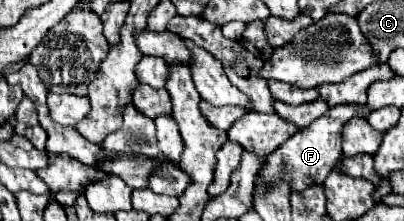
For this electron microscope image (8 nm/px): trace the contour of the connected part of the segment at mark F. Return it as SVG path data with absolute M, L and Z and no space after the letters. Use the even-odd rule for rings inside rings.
M338 104L326 112L326 116L320 116L310 124L310 128L298 130L282 148L278 148L274 154L268 156L264 168L258 172L258 180L264 184L274 184L280 178L288 180L288 186L292 192L302 192L312 184L322 184L326 176L334 170L338 160L342 158L342 128L352 118L366 118L370 116L370 108L366 104Z

